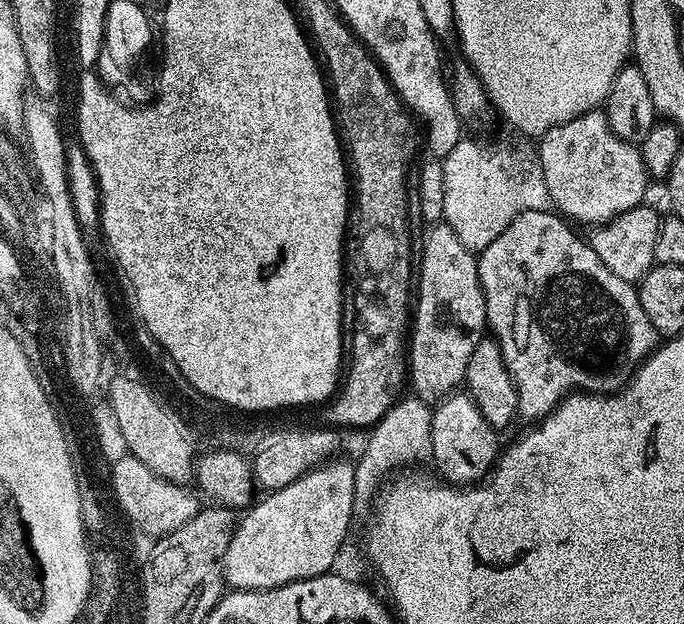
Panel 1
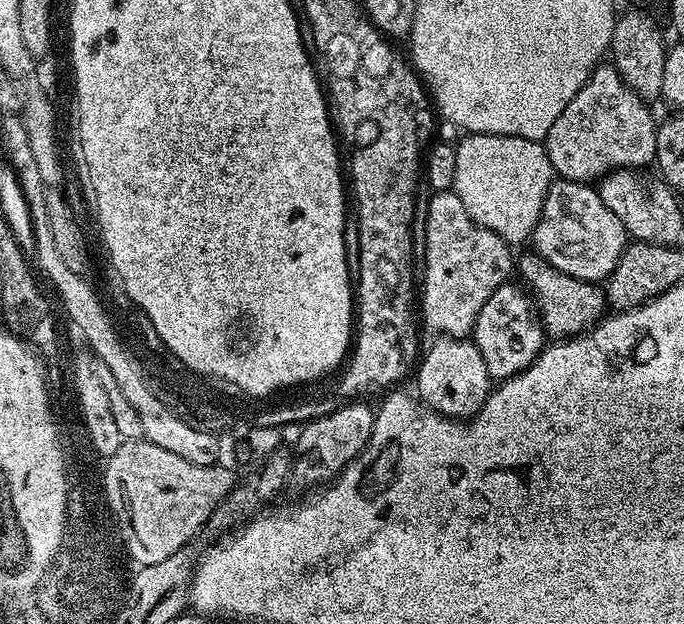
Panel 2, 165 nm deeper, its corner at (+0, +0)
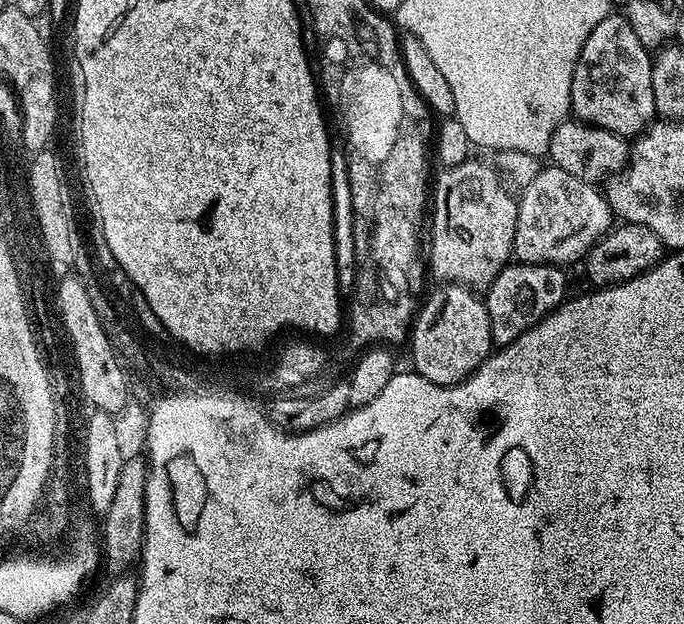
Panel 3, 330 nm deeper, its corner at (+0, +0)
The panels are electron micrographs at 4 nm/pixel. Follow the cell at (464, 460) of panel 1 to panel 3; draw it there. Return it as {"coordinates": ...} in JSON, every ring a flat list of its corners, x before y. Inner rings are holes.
{"coordinates":[[447,282,441,283,440,288,436,288,432,293,428,296,428,301,421,303,419,305,418,311,414,317,414,323,410,329,410,345,412,344,412,364,411,367,414,369,419,376,422,378,426,378,430,382,434,382,435,384,458,384,461,380,467,380,469,376,472,375,473,372,478,370,478,366,482,366,482,362,487,360,489,356,492,355,494,351,494,345,492,342,492,335,490,334,490,318,488,314,488,305,485,303,483,299,480,300,475,291,470,288,463,288,460,284,450,284]]}

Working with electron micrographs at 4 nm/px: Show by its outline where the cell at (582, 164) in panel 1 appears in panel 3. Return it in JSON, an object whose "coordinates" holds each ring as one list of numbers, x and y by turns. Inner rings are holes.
{"coordinates":[[623,15,603,16,589,28,588,37,579,47,570,86,570,112,586,124,610,130,618,136,635,138,658,116,651,86,654,56]]}

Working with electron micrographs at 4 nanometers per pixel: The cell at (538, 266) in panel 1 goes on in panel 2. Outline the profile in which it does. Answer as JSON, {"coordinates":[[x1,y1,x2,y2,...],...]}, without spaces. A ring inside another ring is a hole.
{"coordinates":[[529,254,521,264,519,261,518,276,519,272,519,279,526,285,540,317,540,323,549,337,567,338,581,335,589,328,595,328,605,315,606,292,599,283,570,278,570,274,554,270,554,266,550,266,542,257,535,254]]}

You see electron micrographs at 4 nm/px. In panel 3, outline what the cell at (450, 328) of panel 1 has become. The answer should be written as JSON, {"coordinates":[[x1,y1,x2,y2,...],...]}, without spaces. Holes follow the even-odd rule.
{"coordinates":[[469,158,453,168,444,168,441,176,434,180,434,191,430,196,430,224,432,220,432,241,427,241,428,260,432,263,432,272,437,281,460,284,463,288,487,290,498,278,503,268,507,268,513,259,514,230,518,210,518,200,508,193,503,184,501,173,490,163]]}

